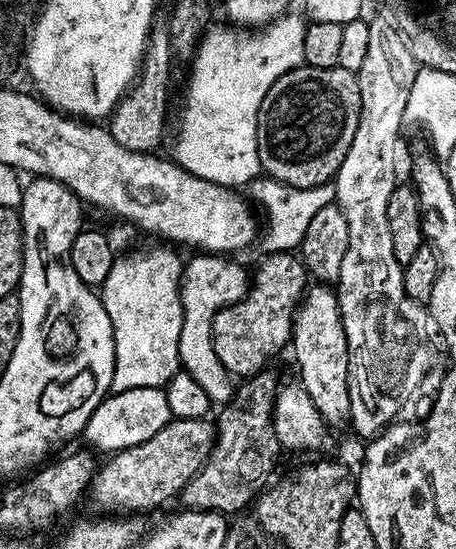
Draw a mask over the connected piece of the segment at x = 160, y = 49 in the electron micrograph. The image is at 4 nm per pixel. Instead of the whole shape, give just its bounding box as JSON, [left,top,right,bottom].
[108,26,174,154]

